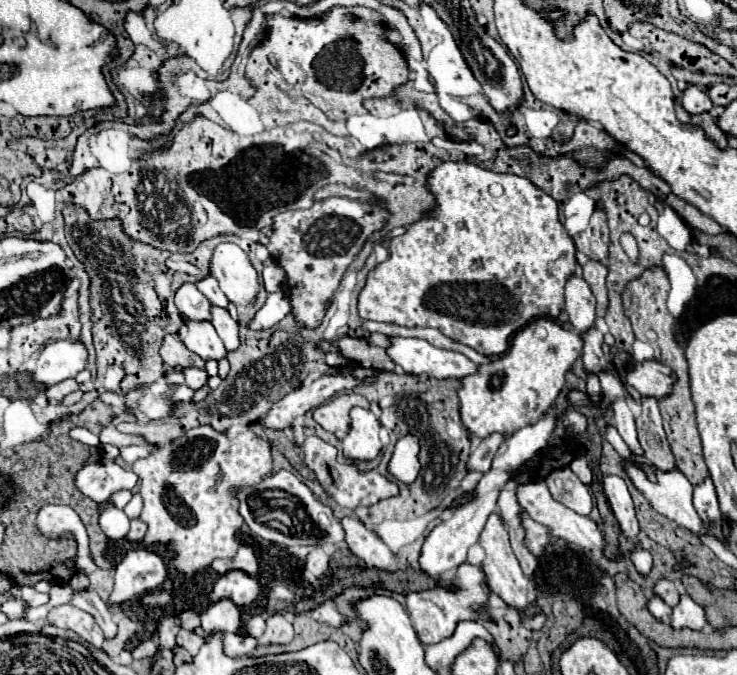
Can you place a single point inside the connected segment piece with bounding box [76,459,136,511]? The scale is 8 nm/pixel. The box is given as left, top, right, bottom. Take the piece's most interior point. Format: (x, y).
(98, 480)

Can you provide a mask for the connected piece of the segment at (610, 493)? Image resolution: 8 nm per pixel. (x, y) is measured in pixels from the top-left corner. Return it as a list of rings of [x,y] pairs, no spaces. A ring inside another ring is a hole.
[[[604,475],[602,487],[604,487],[604,495],[608,497],[610,507],[620,523],[622,533],[628,539],[636,539],[638,537],[638,521],[634,517],[634,503],[632,503],[632,497],[628,493],[624,479],[618,475]]]

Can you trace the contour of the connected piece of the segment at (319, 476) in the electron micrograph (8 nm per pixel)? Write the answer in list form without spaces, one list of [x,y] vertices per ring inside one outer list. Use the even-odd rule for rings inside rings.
[[[310,435],[302,443],[302,461],[304,461],[304,465],[316,475],[316,481],[320,483],[320,487],[338,505],[354,509],[358,505],[374,505],[374,503],[398,493],[398,485],[388,481],[380,473],[376,473],[376,471],[360,471],[354,463],[338,463],[336,455],[338,455],[336,447],[330,445],[328,441],[320,439],[318,435]]]

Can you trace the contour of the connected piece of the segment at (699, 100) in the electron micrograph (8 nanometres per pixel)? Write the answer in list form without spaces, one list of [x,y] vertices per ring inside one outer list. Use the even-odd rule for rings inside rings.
[[[688,85],[682,91],[680,103],[684,105],[684,109],[688,113],[702,113],[702,111],[710,111],[712,109],[712,101],[708,99],[708,95],[698,85]]]

